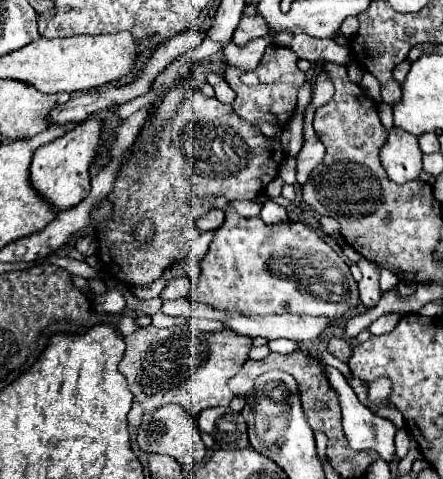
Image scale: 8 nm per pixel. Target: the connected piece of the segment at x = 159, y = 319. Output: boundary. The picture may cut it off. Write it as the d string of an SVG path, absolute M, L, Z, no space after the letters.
M154 313L152 315L152 323L156 325L156 327L170 327L170 325L186 325L188 323L188 319L180 319L180 317L168 317L168 315L164 315L164 313Z

